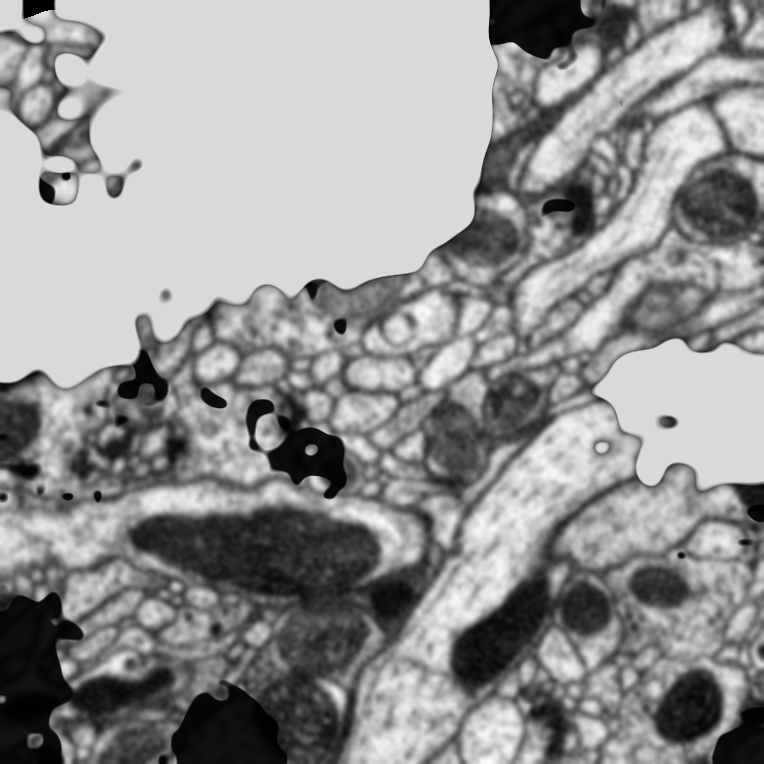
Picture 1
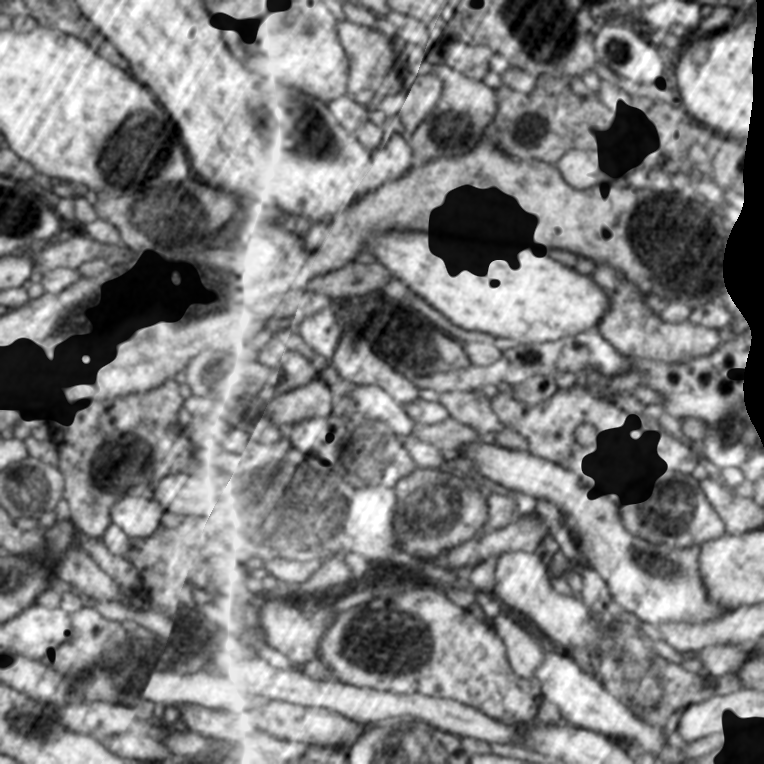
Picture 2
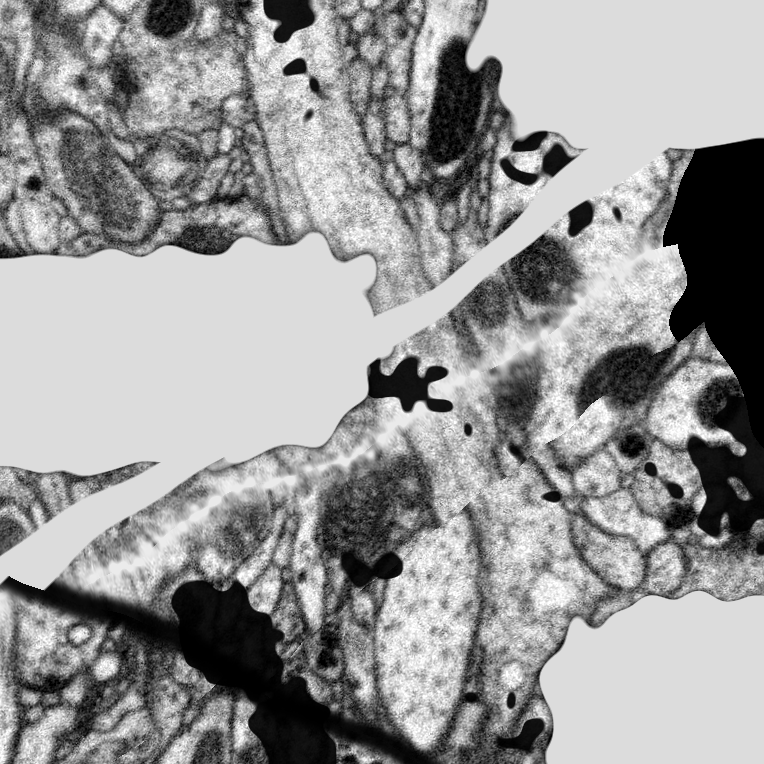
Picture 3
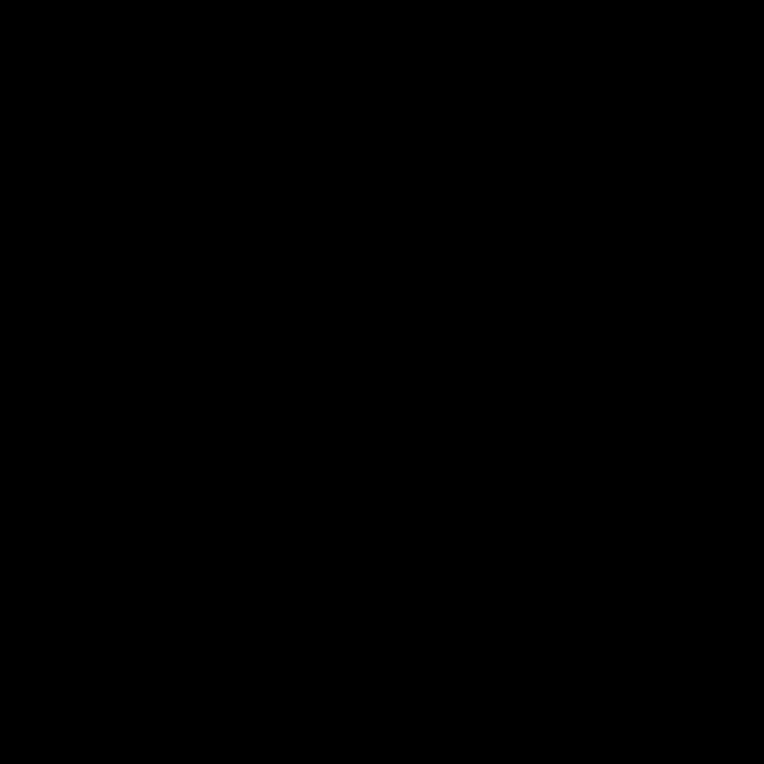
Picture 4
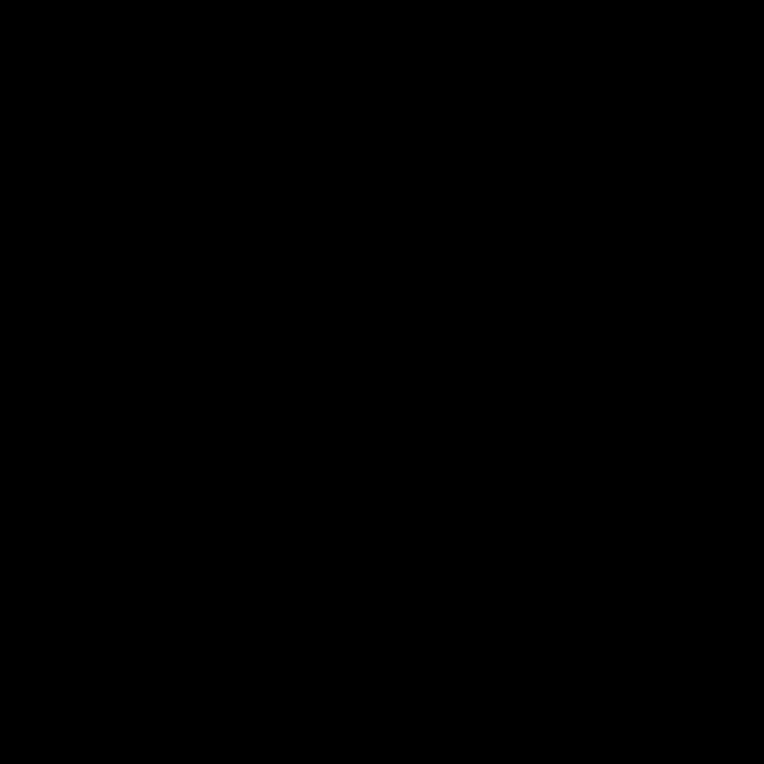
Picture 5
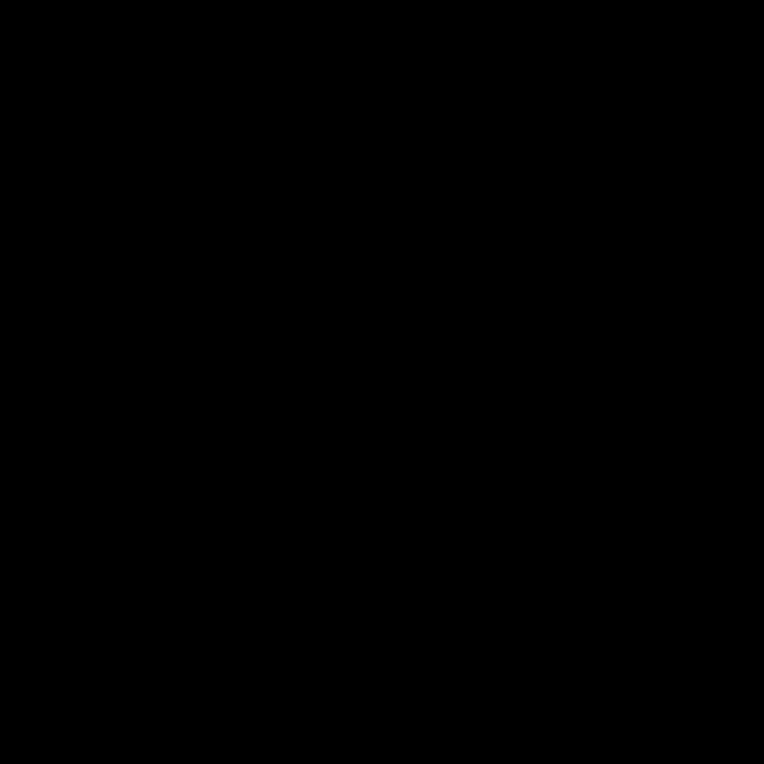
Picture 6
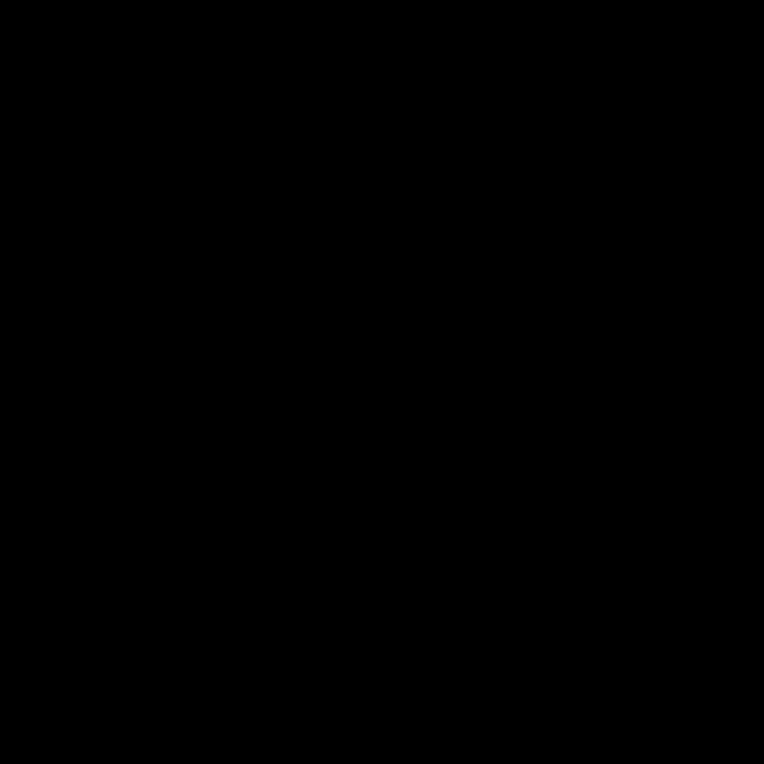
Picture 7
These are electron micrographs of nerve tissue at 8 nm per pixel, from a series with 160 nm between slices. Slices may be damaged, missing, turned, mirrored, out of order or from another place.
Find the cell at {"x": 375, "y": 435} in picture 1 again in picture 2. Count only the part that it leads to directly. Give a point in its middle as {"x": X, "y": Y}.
{"x": 248, "y": 372}

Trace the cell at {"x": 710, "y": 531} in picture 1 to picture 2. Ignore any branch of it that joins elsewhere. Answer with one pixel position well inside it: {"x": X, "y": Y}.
{"x": 582, "y": 169}

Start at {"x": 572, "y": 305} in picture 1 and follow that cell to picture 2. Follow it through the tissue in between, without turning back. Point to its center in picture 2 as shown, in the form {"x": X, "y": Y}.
{"x": 471, "y": 408}

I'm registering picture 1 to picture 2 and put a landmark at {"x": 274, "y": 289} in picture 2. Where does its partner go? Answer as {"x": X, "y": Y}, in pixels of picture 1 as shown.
{"x": 410, "y": 526}

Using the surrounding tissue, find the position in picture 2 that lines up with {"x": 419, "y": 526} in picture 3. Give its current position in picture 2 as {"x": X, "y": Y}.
{"x": 407, "y": 264}

